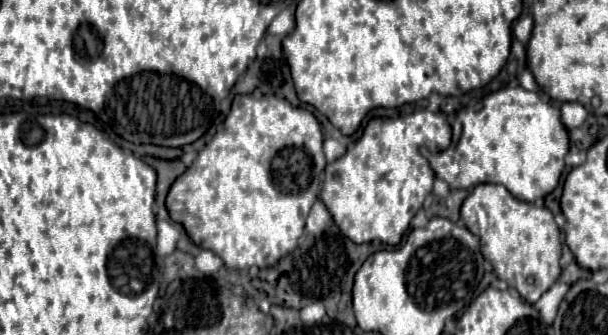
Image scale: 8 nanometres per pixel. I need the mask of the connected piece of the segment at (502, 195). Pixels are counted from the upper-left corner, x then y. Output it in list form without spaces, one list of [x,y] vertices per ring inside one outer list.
[[[479,184],[465,198],[461,220],[481,238],[481,254],[493,264],[495,274],[515,286],[525,302],[535,304],[561,276],[561,232],[545,206],[521,202],[501,184]]]

